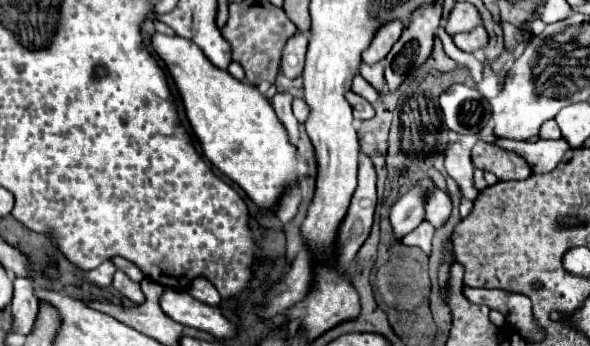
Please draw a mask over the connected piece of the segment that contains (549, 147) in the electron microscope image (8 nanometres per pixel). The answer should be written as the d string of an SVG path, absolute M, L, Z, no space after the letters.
M560 137L556 141L538 139L536 143L498 139L495 144L502 149L518 151L522 157L528 159L528 165L532 167L532 171L538 171L538 173L546 173L546 171L554 169L558 165L558 161L564 157L564 153L570 149L570 145L564 137Z

